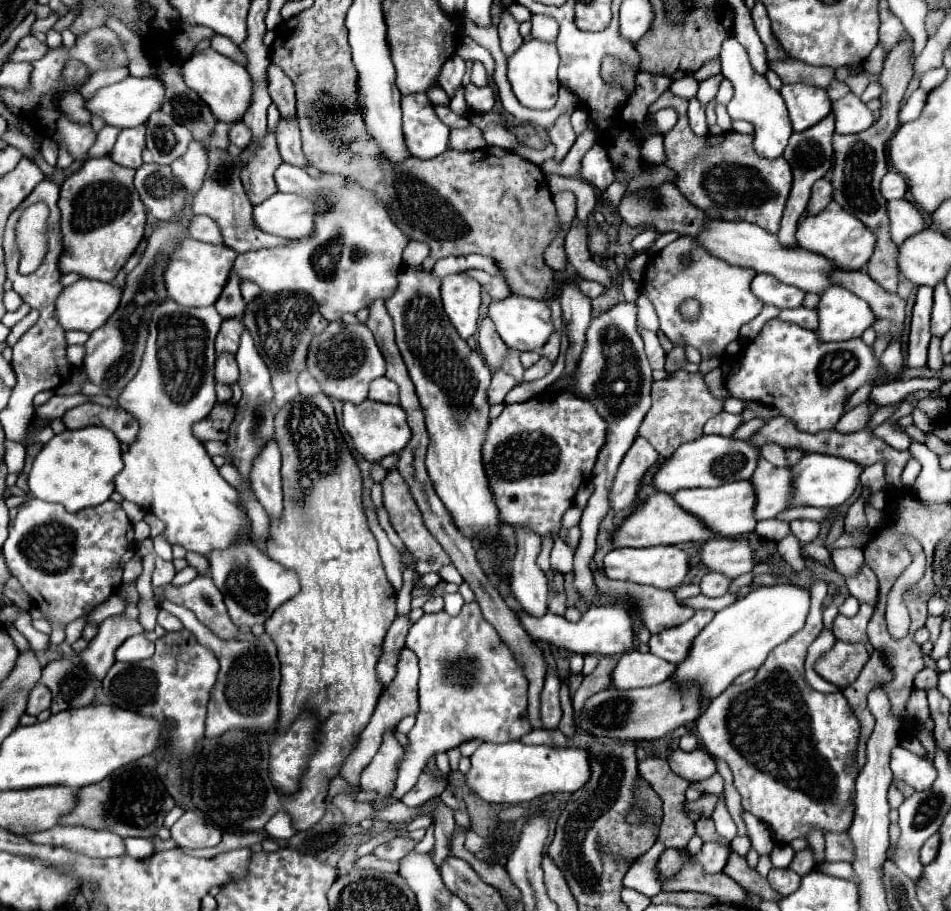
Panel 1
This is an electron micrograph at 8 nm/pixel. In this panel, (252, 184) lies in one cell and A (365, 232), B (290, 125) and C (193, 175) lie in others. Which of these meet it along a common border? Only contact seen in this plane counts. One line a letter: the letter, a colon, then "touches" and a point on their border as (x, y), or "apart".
A: touches (274, 177)
B: touches (277, 147)
C: apart

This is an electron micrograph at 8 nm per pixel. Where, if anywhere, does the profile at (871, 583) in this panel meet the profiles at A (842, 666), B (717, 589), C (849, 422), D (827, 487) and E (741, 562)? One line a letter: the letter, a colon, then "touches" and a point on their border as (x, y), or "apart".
A: apart
B: apart
C: apart
D: apart
E: apart

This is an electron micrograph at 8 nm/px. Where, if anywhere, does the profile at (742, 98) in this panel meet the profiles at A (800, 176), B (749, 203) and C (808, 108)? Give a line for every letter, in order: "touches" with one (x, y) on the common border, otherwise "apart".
A: touches (787, 144)
B: touches (762, 155)
C: touches (787, 111)

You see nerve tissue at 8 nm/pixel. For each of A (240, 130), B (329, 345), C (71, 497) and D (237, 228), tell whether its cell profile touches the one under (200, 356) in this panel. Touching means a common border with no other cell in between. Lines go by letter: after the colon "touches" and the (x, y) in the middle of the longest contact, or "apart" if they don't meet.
A: apart
B: apart
C: touches (119, 472)
D: apart

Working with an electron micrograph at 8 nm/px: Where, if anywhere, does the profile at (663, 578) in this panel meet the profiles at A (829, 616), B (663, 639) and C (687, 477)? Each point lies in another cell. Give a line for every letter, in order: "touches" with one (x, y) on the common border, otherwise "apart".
A: apart
B: apart
C: apart

